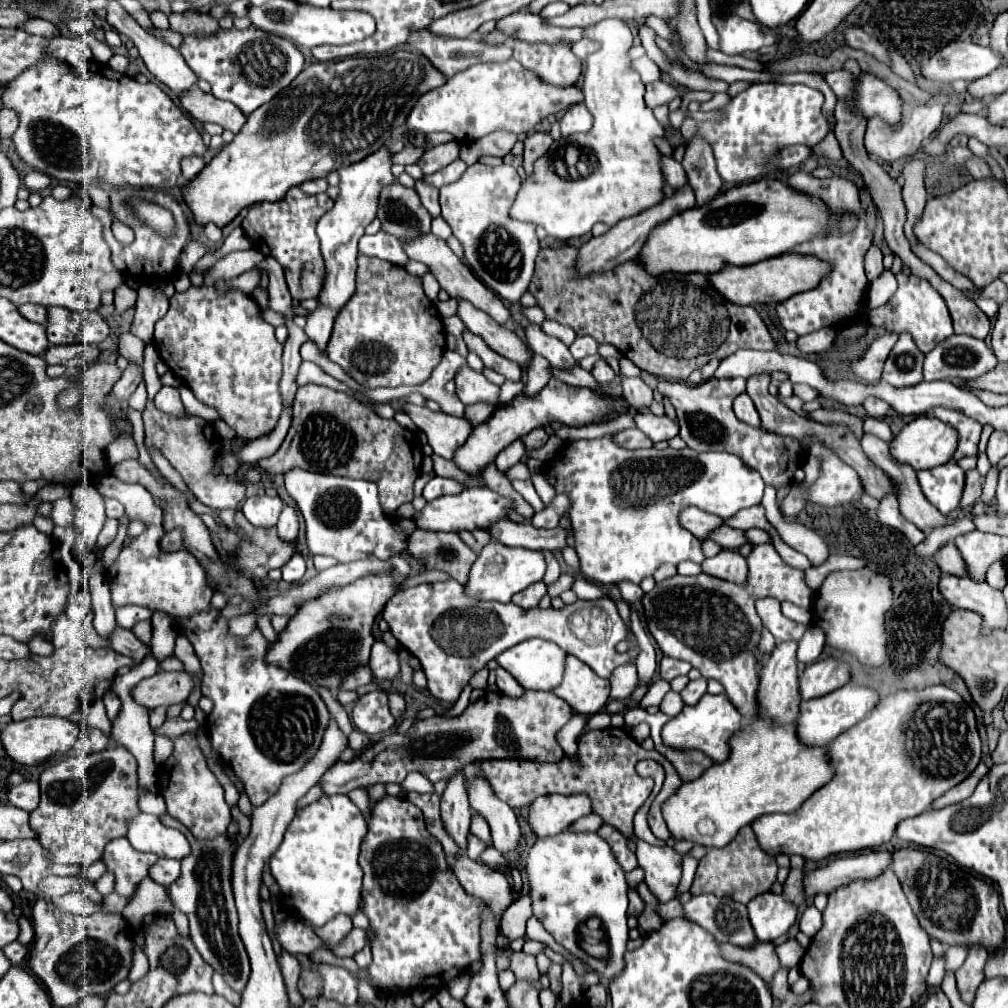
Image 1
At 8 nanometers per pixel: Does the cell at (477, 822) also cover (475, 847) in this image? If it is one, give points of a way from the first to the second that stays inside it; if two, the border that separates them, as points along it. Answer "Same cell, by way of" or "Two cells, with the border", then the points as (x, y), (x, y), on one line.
Two cells, with the border (470, 834), (476, 835), (484, 844), (486, 844), (486, 848)

